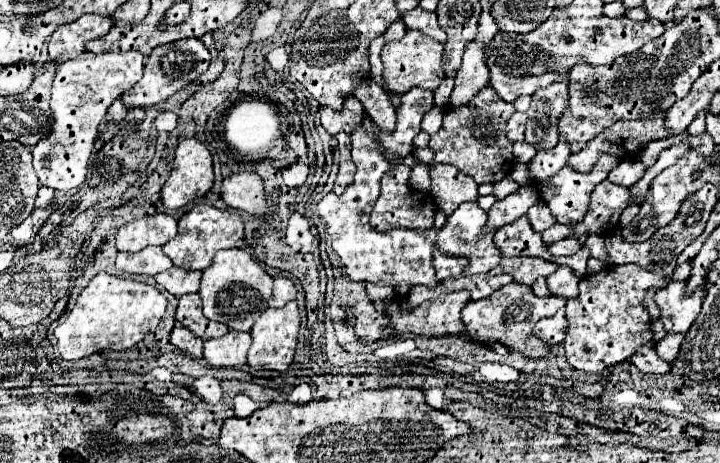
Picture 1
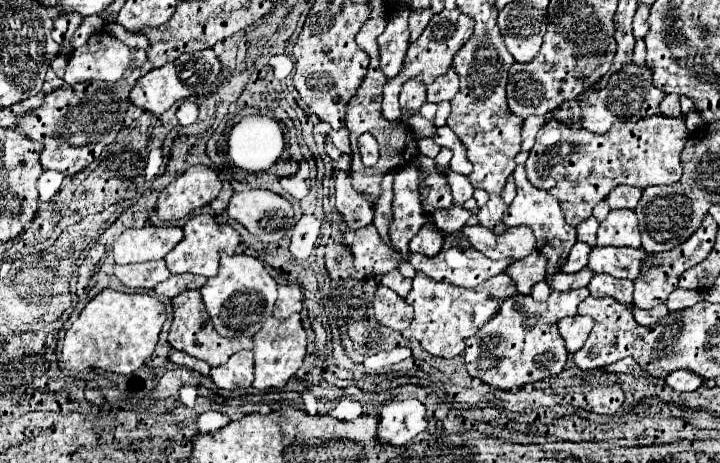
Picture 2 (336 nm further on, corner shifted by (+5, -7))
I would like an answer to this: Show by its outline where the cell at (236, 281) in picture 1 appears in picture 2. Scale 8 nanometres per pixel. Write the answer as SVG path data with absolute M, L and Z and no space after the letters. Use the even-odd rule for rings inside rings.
M224 255L220 259L220 271L216 277L210 277L206 287L200 289L214 329L224 337L236 335L254 335L262 323L272 315L276 301L278 283L268 275L264 265L250 255Z

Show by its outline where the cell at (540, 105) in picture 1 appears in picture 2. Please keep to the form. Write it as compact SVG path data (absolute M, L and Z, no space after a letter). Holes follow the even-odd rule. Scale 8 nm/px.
M652 115L646 119L640 119L636 123L616 123L610 131L598 135L586 129L570 129L562 123L548 121L540 135L536 137L536 145L530 151L530 157L526 161L528 179L536 189L542 189L550 195L554 195L564 209L566 223L576 227L586 217L592 215L592 209L596 203L604 201L612 187L618 185L634 185L640 189L646 189L650 185L672 185L682 177L682 163L680 153L688 139L688 129L684 125L684 119L672 119L664 115Z

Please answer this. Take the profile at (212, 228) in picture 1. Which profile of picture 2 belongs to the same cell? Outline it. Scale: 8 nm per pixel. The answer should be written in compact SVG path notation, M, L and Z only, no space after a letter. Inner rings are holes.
M202 213L192 217L184 227L184 239L164 257L170 273L196 273L204 277L214 277L218 273L218 261L222 253L232 255L240 243L240 235L230 225L218 225L212 215Z

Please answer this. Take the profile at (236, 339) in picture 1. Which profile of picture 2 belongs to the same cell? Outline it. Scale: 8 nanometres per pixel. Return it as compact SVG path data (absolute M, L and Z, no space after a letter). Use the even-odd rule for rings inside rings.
M252 351L234 353L224 365L214 367L210 371L212 381L220 389L240 389L250 387L254 381L254 355Z

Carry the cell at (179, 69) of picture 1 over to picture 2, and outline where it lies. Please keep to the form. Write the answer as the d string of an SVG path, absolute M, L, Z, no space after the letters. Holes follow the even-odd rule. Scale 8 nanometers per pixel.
M204 49L204 51L196 51L196 53L184 53L174 63L166 63L164 67L152 69L146 75L142 75L136 81L134 89L130 91L130 101L136 107L142 107L150 113L160 115L160 113L168 111L180 99L202 97L202 95L214 93L218 79L220 79L220 73L222 73L222 67L220 67L220 61L212 49Z

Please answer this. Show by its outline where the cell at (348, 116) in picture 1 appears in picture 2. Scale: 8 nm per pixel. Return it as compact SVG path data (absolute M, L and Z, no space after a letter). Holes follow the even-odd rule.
M338 129L338 131L330 131L330 141L346 155L350 155L350 139L348 139L348 129Z

